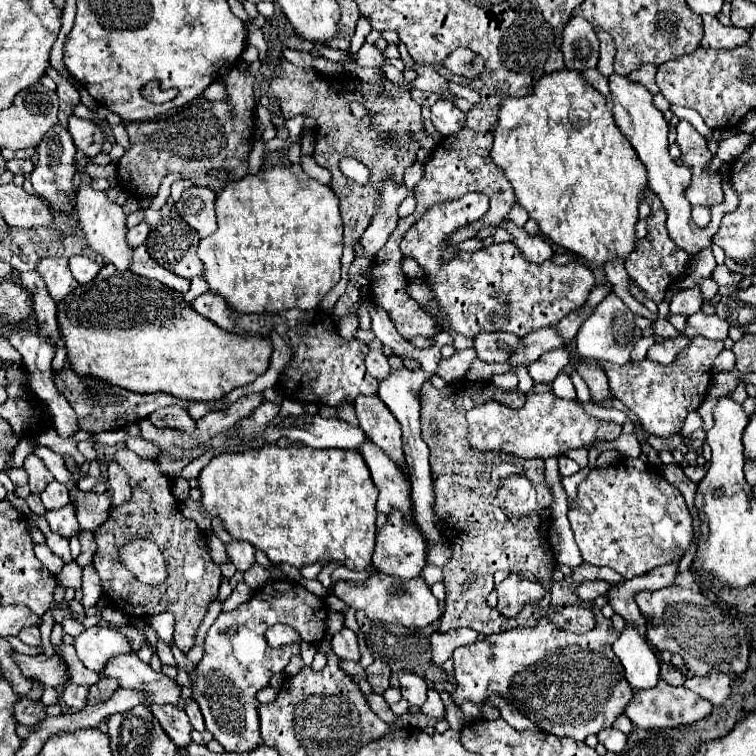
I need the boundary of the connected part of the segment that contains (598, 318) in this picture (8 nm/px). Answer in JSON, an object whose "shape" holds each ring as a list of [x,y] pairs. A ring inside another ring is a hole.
{"shape":[[[609,293],[581,325],[575,341],[577,341],[577,355],[581,359],[607,361],[617,365],[629,363],[631,349],[635,345],[635,315],[615,293]]]}

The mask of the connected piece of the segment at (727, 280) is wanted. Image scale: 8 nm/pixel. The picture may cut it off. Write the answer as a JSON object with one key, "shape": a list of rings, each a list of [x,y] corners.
{"shape":[[[721,265],[721,267],[717,267],[717,269],[713,271],[711,279],[715,279],[717,285],[737,285],[737,283],[743,279],[743,275],[741,275],[741,273],[733,273],[733,271],[729,271],[725,265]]]}

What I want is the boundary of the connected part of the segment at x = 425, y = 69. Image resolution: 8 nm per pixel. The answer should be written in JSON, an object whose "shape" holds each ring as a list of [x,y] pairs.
{"shape":[[[417,63],[417,65],[415,65],[415,73],[417,73],[417,79],[411,83],[415,89],[433,91],[433,93],[441,95],[443,99],[453,99],[453,95],[451,95],[449,89],[447,89],[447,81],[437,73],[435,65]]]}

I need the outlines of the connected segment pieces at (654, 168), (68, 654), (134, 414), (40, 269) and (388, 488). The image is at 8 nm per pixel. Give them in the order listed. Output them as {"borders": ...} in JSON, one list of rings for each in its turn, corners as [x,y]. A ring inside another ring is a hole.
{"borders":[[[[611,75],[609,77],[609,87],[611,87],[611,95],[613,95],[613,117],[615,117],[615,123],[617,127],[621,129],[621,133],[627,137],[627,141],[633,145],[633,149],[637,151],[641,163],[645,165],[647,169],[647,179],[649,179],[649,189],[661,199],[665,211],[667,211],[667,231],[669,231],[669,237],[681,247],[685,249],[687,253],[695,255],[699,253],[703,247],[709,247],[712,244],[712,237],[718,231],[720,222],[725,213],[734,211],[739,203],[738,193],[731,185],[730,179],[724,177],[722,179],[722,189],[724,192],[724,201],[722,204],[714,205],[711,211],[711,221],[705,228],[697,227],[693,225],[691,221],[691,203],[685,199],[685,185],[691,181],[691,169],[689,167],[679,167],[667,147],[667,133],[669,133],[669,127],[667,127],[667,121],[663,119],[663,113],[659,109],[653,107],[651,103],[651,93],[639,85],[639,83],[631,83],[627,77],[621,77],[621,75]]],[[[57,645],[54,649],[57,649],[63,657],[65,657],[65,661],[67,661],[67,665],[69,665],[69,681],[71,683],[77,683],[77,685],[95,685],[99,679],[101,679],[101,673],[97,673],[97,671],[91,671],[91,669],[87,669],[79,659],[77,659],[77,655],[75,655],[75,649],[73,649],[73,645]]],[[[63,367],[61,371],[53,371],[53,381],[55,381],[55,387],[59,389],[59,393],[63,393],[63,397],[69,401],[69,405],[79,415],[79,429],[85,429],[89,433],[123,429],[125,425],[137,423],[137,421],[145,419],[147,415],[151,415],[155,409],[161,409],[165,405],[173,405],[173,403],[181,405],[181,407],[191,405],[191,401],[179,401],[177,397],[171,397],[167,393],[149,393],[149,395],[133,393],[133,391],[127,391],[123,387],[115,387],[111,383],[105,383],[97,377],[93,379],[93,377],[77,375],[71,367]]],[[[45,257],[39,261],[35,271],[43,277],[51,299],[57,303],[77,287],[77,281],[73,279],[65,257]]],[[[365,441],[357,449],[373,477],[373,483],[379,489],[379,499],[377,499],[377,511],[389,515],[391,509],[401,509],[403,513],[411,513],[411,487],[405,477],[405,473],[379,449],[375,443]]]]}

